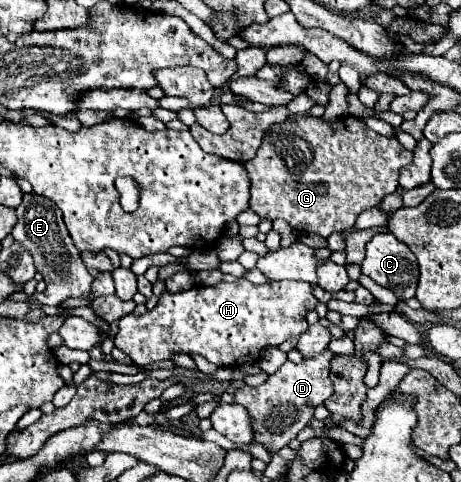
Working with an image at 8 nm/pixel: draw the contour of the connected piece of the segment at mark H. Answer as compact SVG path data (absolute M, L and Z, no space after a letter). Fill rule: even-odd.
M246 279L234 283L216 283L216 285L194 285L188 291L180 293L162 293L158 305L144 315L126 315L120 319L120 329L114 335L114 343L122 349L136 365L150 365L162 359L170 359L174 353L204 355L216 367L236 367L244 363L256 363L264 347L280 345L288 337L298 337L306 327L306 313L314 309L318 299L312 293L312 287L300 281L266 281L264 285L252 285Z

